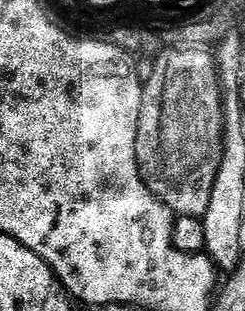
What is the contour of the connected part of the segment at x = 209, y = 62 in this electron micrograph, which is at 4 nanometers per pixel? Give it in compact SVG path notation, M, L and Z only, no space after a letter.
M184 48L188 50L165 49L155 59L156 67L152 75L147 75L142 112L138 124L136 159L141 171L147 172L149 188L177 214L203 218L206 208L210 208L210 194L214 192L214 182L224 156L224 91L216 59L204 48Z

